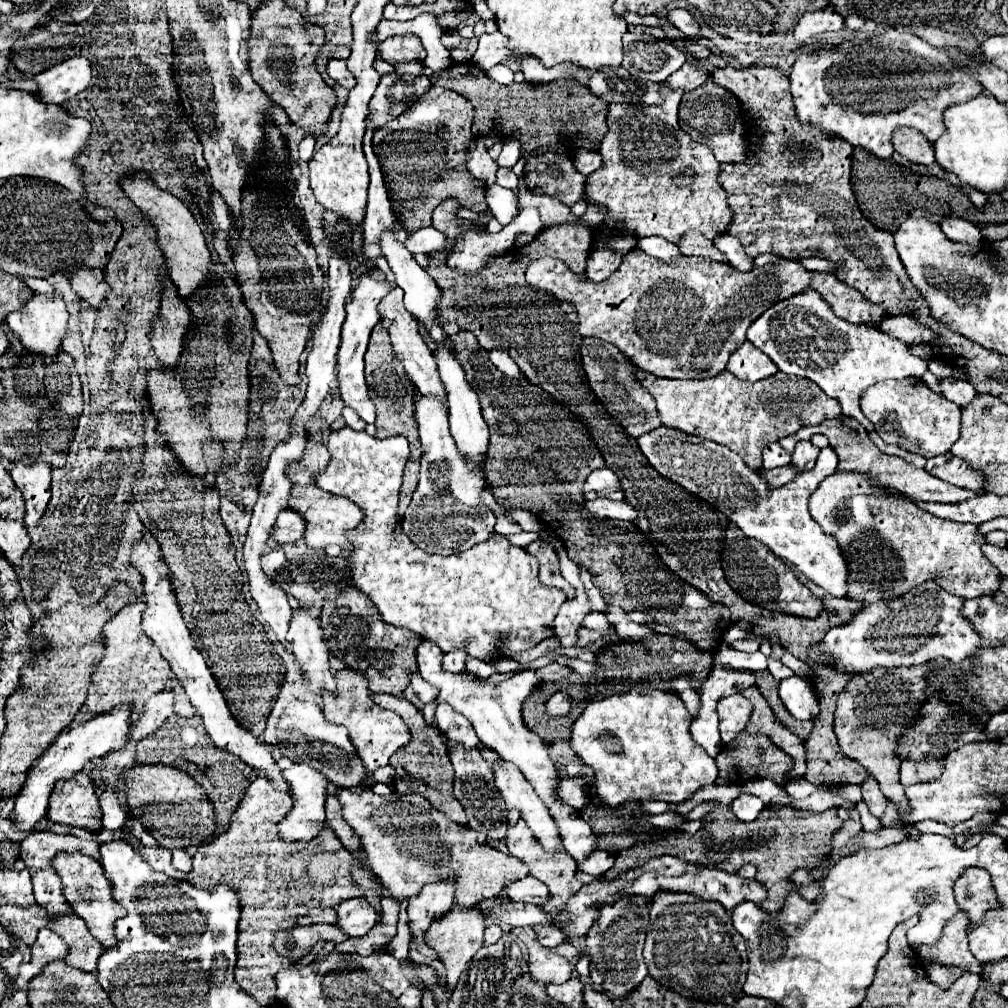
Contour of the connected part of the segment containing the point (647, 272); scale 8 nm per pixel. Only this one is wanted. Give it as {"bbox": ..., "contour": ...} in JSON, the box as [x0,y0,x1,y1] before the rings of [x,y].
{"bbox":[526,249,884,379],"contour":[[[632,249],[622,257],[622,265],[600,283],[590,281],[588,277],[578,277],[572,273],[560,259],[542,257],[528,265],[526,281],[542,291],[556,295],[558,301],[568,301],[574,305],[578,315],[578,333],[582,337],[598,337],[616,345],[634,365],[640,369],[666,379],[708,379],[726,369],[730,355],[746,341],[746,329],[756,321],[766,309],[778,301],[790,299],[806,289],[816,291],[834,311],[836,317],[846,319],[848,323],[866,323],[884,319],[884,313],[876,305],[868,305],[856,289],[848,289],[834,273],[808,271],[798,261],[780,259],[778,263],[768,263],[764,267],[754,267],[748,273],[742,273],[726,263],[718,263],[706,257],[680,257],[674,261],[660,261],[646,255],[642,249]]]}

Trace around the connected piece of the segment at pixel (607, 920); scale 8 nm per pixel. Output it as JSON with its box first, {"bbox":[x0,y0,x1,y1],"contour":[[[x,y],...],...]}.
{"bbox":[578,897,650,999],"contour":[[[624,897],[624,901],[602,909],[600,919],[596,925],[592,925],[588,937],[584,939],[584,949],[578,953],[578,957],[588,955],[590,963],[596,965],[600,973],[604,973],[604,991],[614,999],[632,993],[648,975],[642,957],[644,933],[648,927],[648,909],[650,905],[644,897]]]}

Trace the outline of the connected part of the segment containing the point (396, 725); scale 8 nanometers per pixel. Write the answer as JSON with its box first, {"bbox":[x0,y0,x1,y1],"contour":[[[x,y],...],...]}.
{"bbox":[324,669,410,787],"contour":[[[344,669],[338,671],[336,675],[336,695],[332,697],[332,693],[324,693],[324,717],[326,721],[334,723],[334,725],[342,725],[348,729],[350,741],[358,753],[358,757],[362,759],[362,765],[366,769],[366,777],[360,783],[362,787],[372,787],[372,773],[376,767],[388,765],[390,757],[400,749],[406,747],[410,743],[410,729],[404,725],[404,721],[392,713],[392,711],[384,711],[380,707],[376,707],[370,699],[370,691],[368,691],[368,681],[364,681],[362,673],[356,673],[352,669]]]}

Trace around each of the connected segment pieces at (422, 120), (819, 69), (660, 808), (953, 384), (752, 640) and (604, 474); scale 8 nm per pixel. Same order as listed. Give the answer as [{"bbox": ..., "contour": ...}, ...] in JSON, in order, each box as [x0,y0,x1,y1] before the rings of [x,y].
[{"bbox":[374,85,486,233],"contour":[[[432,85],[418,101],[412,105],[404,115],[396,117],[394,121],[388,121],[388,125],[374,131],[374,153],[380,161],[380,167],[384,169],[384,181],[392,191],[392,201],[396,213],[400,213],[402,225],[408,233],[414,233],[420,227],[428,227],[432,223],[432,211],[444,201],[444,199],[456,199],[460,205],[468,207],[474,213],[484,211],[486,199],[486,185],[478,181],[476,177],[470,177],[466,165],[464,165],[464,149],[472,141],[470,135],[470,101],[462,95]]]},{"bbox":[790,29,982,159],"contour":[[[886,29],[868,41],[846,43],[838,49],[804,53],[796,59],[790,75],[796,115],[802,123],[820,125],[824,131],[846,139],[854,147],[864,147],[880,159],[892,157],[890,139],[896,127],[914,127],[934,143],[944,133],[944,109],[982,91],[968,69],[952,63],[954,57],[958,57],[954,47],[948,51],[936,49],[912,31],[896,29]]]},{"bbox":[640,801,669,815],"contour":[[[640,801],[651,815],[658,815],[669,810],[669,803],[663,801]]]},{"bbox":[940,377,976,407],"contour":[[[954,377],[944,379],[944,381],[940,381],[940,389],[942,389],[942,395],[948,401],[956,403],[958,407],[970,405],[974,401],[974,397],[976,397],[976,389],[964,379],[954,379]]]},{"bbox":[732,637,760,653],"contour":[[[748,637],[740,641],[736,641],[732,647],[738,651],[753,653],[760,647],[760,641],[755,637]]]},{"bbox":[583,467,620,492],"contour":[[[604,467],[601,469],[596,469],[588,475],[583,487],[583,492],[598,492],[600,489],[606,489],[607,487],[618,487],[619,485],[620,480],[616,477],[616,473],[612,473],[610,469],[606,469],[606,467]]]}]

